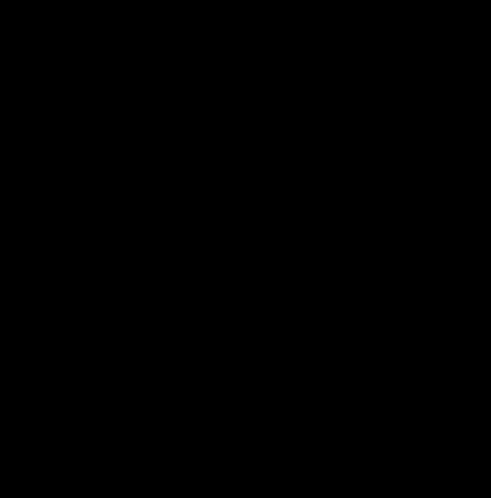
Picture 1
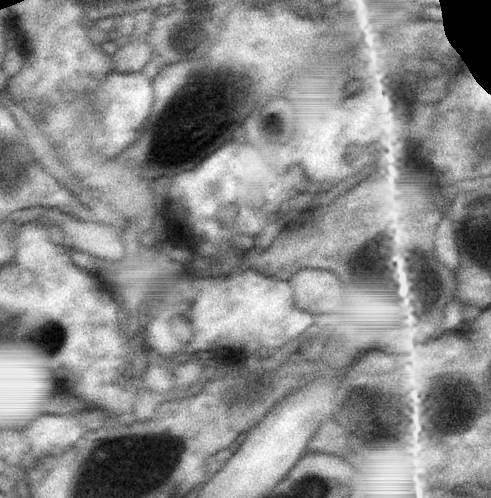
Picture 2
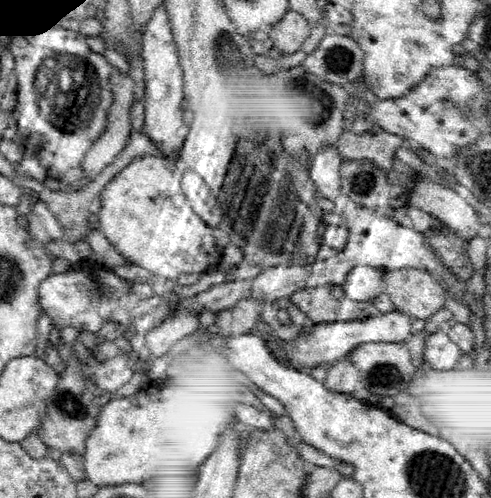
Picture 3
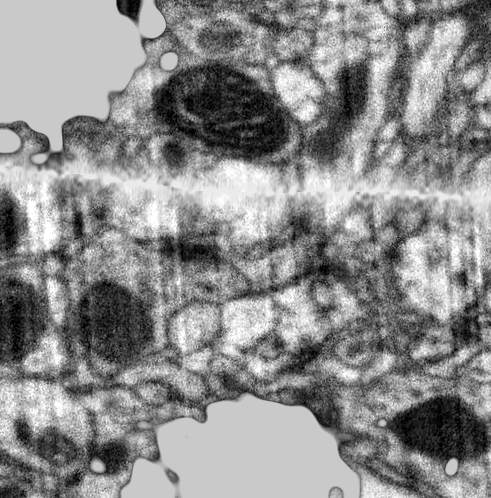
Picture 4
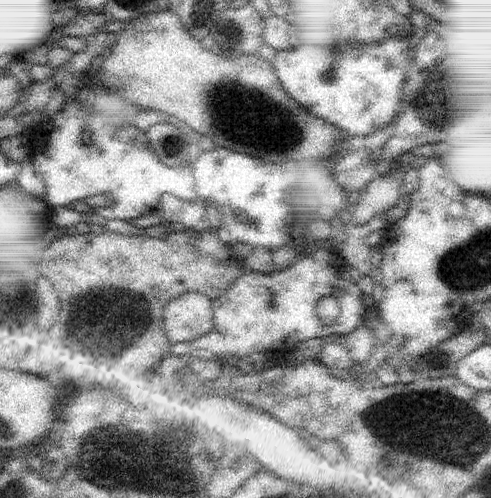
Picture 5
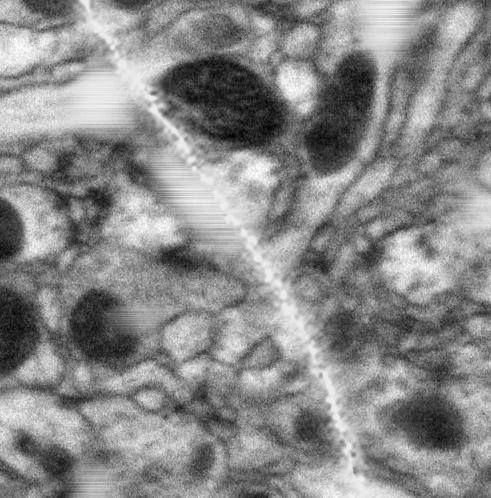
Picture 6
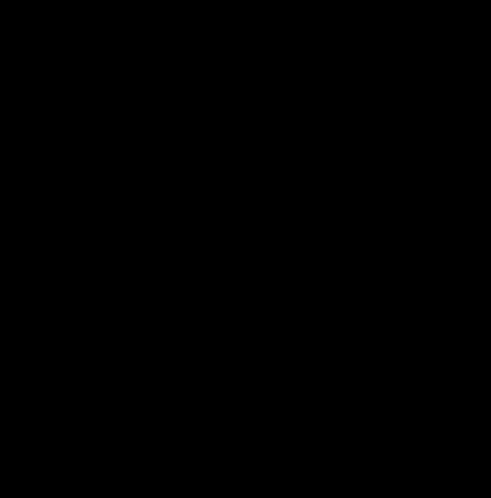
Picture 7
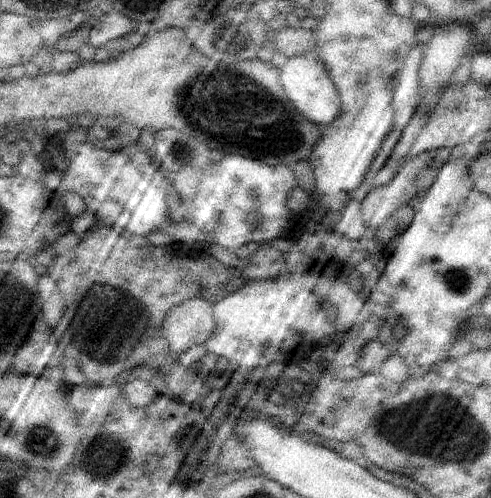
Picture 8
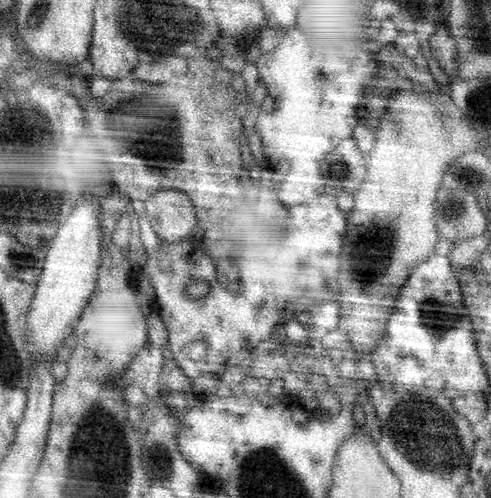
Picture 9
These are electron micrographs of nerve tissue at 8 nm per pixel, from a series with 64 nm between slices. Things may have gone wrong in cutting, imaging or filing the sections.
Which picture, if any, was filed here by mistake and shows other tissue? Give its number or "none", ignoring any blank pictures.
3

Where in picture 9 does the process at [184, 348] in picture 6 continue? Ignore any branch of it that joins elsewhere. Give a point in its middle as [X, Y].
[172, 217]

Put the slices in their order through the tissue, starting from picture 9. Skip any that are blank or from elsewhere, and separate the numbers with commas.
9, 5, 2, 8, 4, 6

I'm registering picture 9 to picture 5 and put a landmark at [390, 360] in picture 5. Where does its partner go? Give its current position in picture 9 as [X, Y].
[156, 416]

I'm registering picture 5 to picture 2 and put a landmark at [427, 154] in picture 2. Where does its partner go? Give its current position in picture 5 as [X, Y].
[33, 208]

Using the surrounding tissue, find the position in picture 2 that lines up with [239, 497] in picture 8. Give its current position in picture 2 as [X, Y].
[331, 472]

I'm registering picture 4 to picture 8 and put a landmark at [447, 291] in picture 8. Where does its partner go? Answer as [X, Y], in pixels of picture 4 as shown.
[455, 292]

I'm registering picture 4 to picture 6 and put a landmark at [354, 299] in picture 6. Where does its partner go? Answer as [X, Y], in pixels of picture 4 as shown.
[366, 307]

